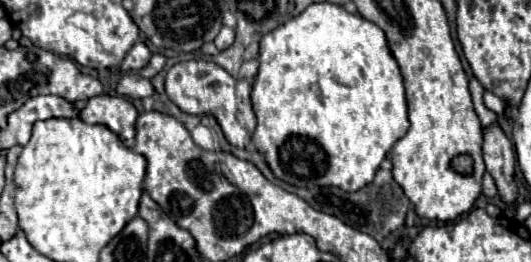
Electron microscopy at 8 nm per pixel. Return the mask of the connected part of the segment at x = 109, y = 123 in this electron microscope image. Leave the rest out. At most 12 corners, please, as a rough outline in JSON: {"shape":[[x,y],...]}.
{"shape":[[95,96],[81,120],[101,124],[131,148],[135,106],[121,96]]}

